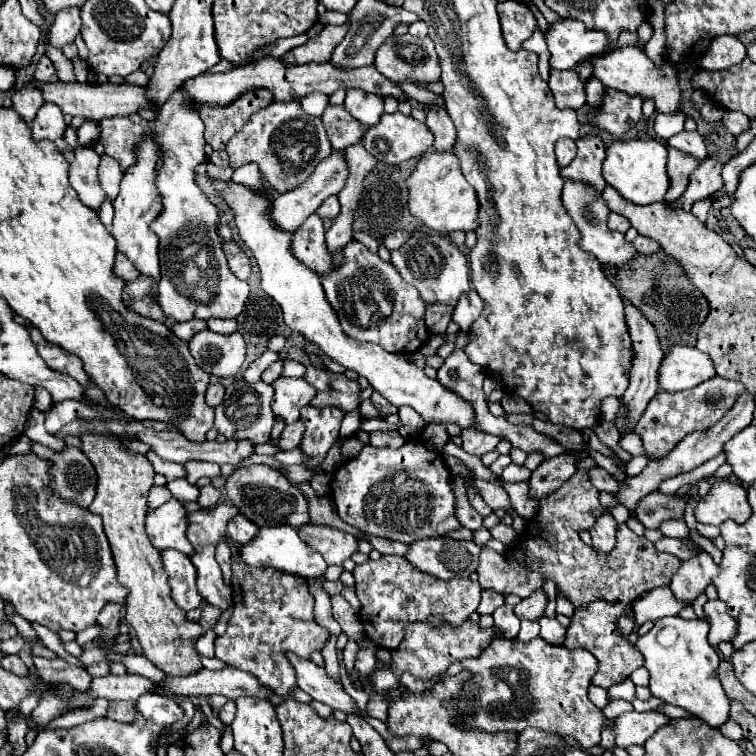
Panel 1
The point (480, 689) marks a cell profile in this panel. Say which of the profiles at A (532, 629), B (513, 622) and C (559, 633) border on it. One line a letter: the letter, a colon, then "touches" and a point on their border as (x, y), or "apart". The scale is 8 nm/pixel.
A: touches (526, 640)
B: touches (508, 637)
C: touches (549, 642)

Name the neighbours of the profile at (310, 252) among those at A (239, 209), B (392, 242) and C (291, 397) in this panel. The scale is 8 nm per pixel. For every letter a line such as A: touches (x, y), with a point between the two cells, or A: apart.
A: touches (299, 259)
B: apart
C: apart

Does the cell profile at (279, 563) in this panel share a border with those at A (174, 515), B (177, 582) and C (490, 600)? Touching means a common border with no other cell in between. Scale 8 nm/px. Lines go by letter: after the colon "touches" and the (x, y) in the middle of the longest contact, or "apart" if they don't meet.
A: apart
B: apart
C: apart

